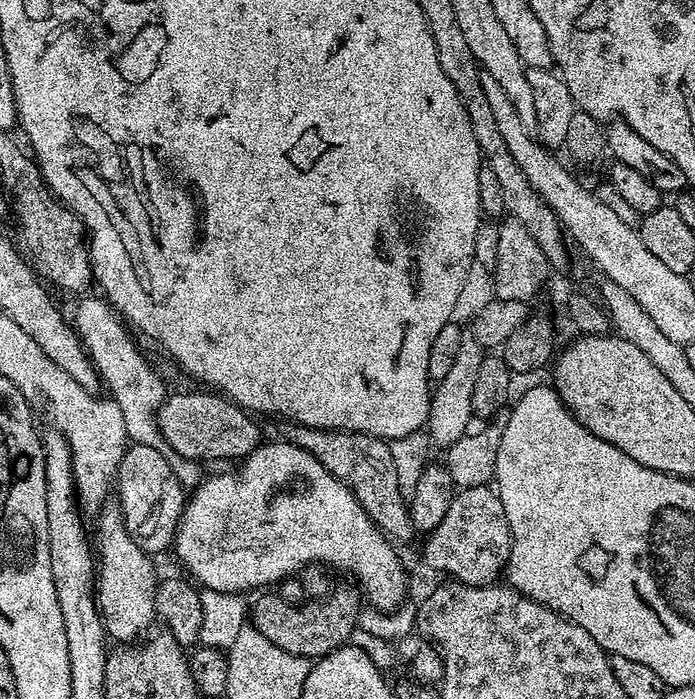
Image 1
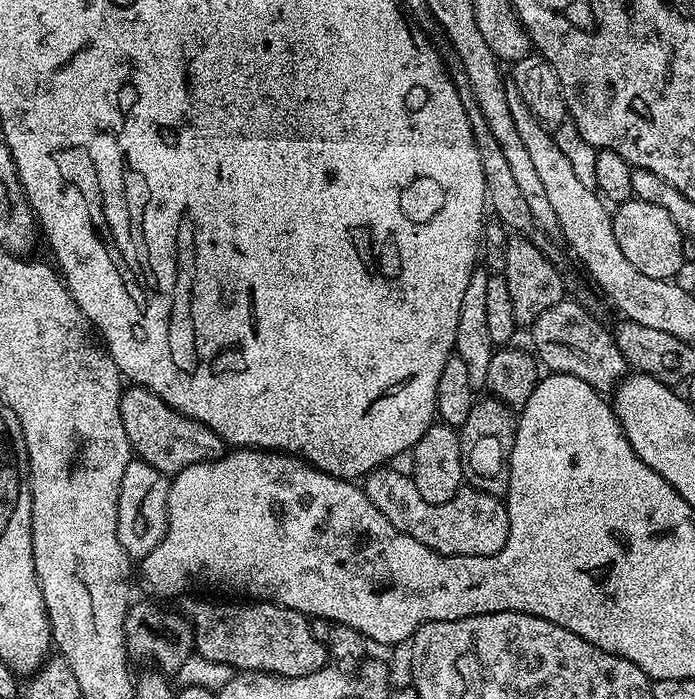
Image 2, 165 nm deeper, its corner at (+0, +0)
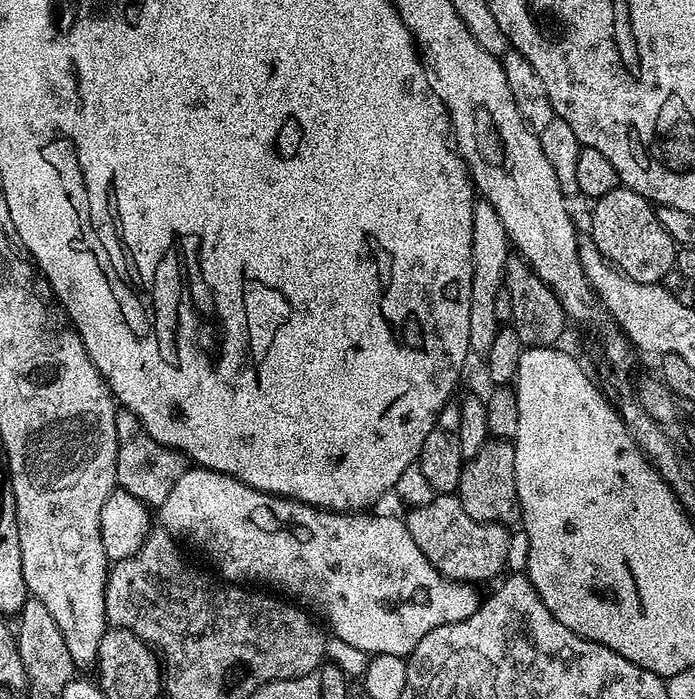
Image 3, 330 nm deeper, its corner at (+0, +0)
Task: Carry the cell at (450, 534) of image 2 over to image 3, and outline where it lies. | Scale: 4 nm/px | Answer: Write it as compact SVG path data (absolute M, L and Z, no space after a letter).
M436 494L431 498L433 500L418 505L406 516L408 533L410 538L414 538L414 546L418 546L430 566L437 568L447 580L495 581L505 571L504 563L507 562L508 551L512 548L508 541L509 529L503 524L474 522L474 518L470 518L466 510L462 510L459 495Z

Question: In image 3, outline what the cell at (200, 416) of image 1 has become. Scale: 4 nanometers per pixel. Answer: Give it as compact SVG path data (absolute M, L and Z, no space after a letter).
M123 410L116 414L118 434L118 462L116 463L116 483L119 491L134 494L143 504L158 506L170 494L174 482L182 478L186 471L186 458L173 448L162 446L142 426L142 422L132 412Z

